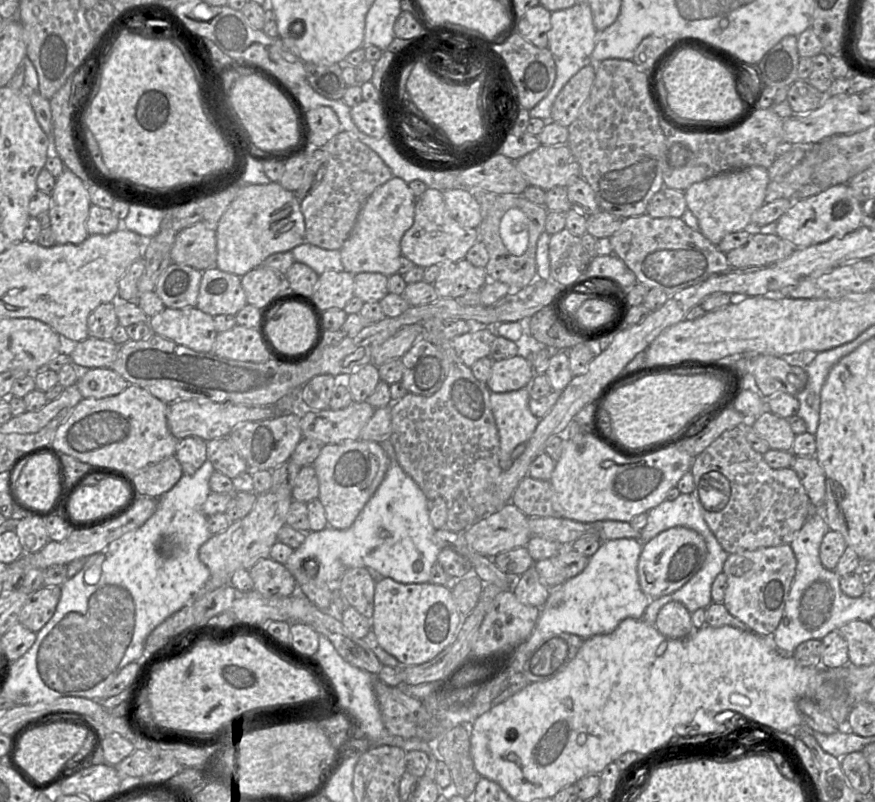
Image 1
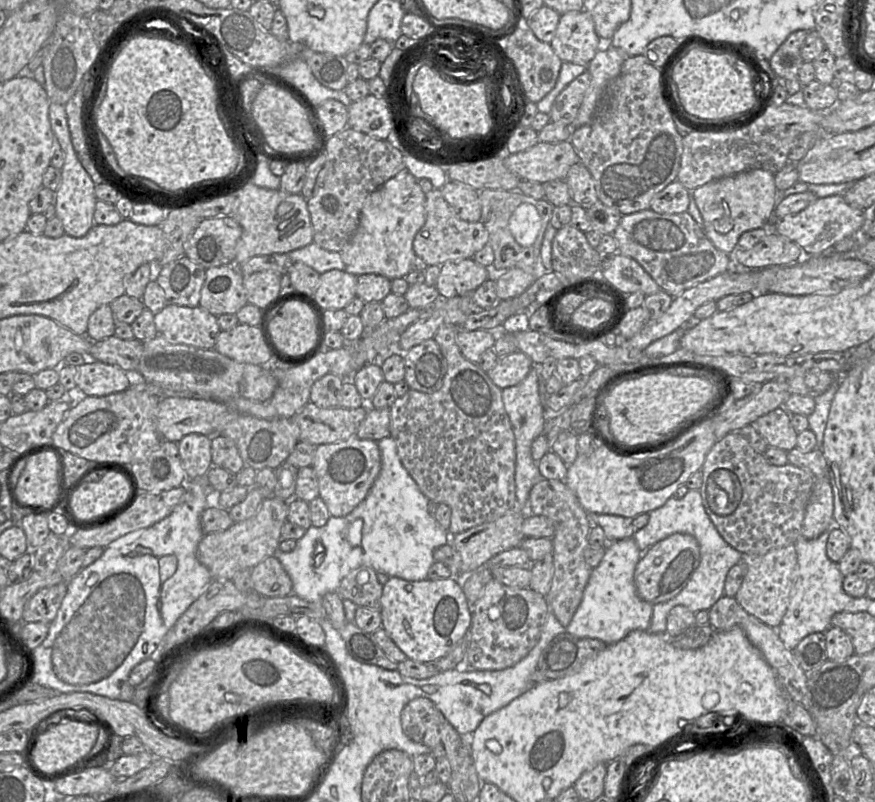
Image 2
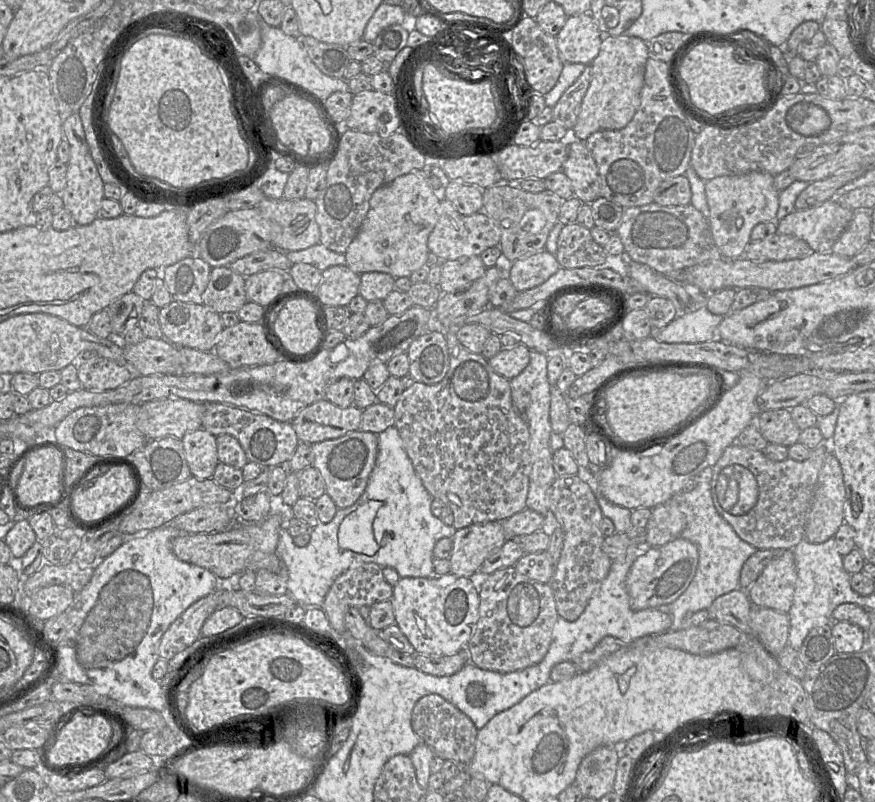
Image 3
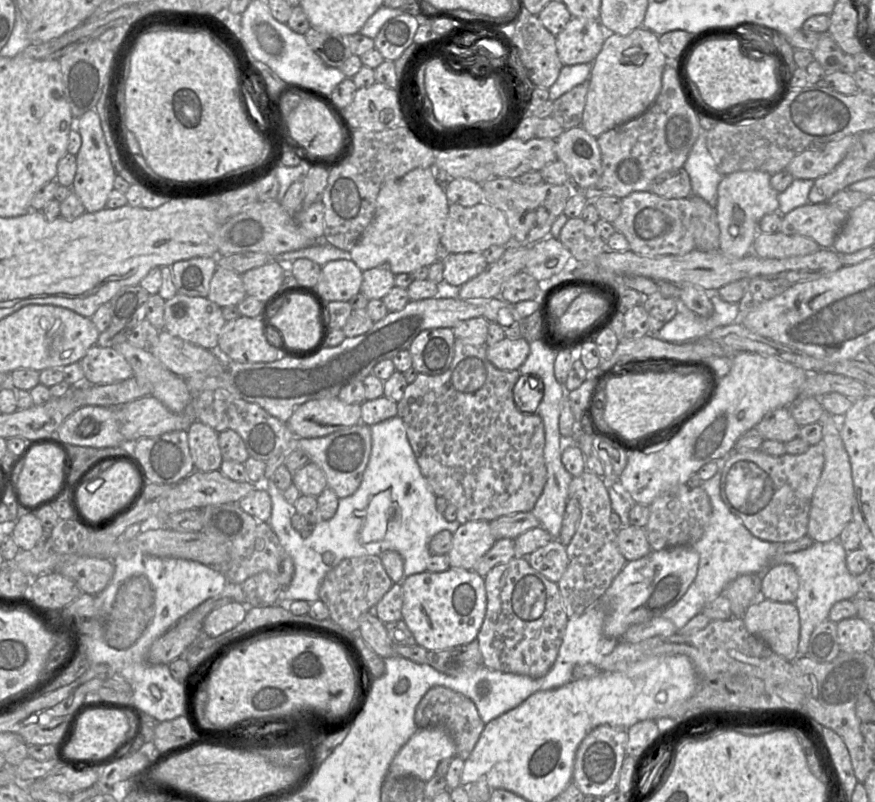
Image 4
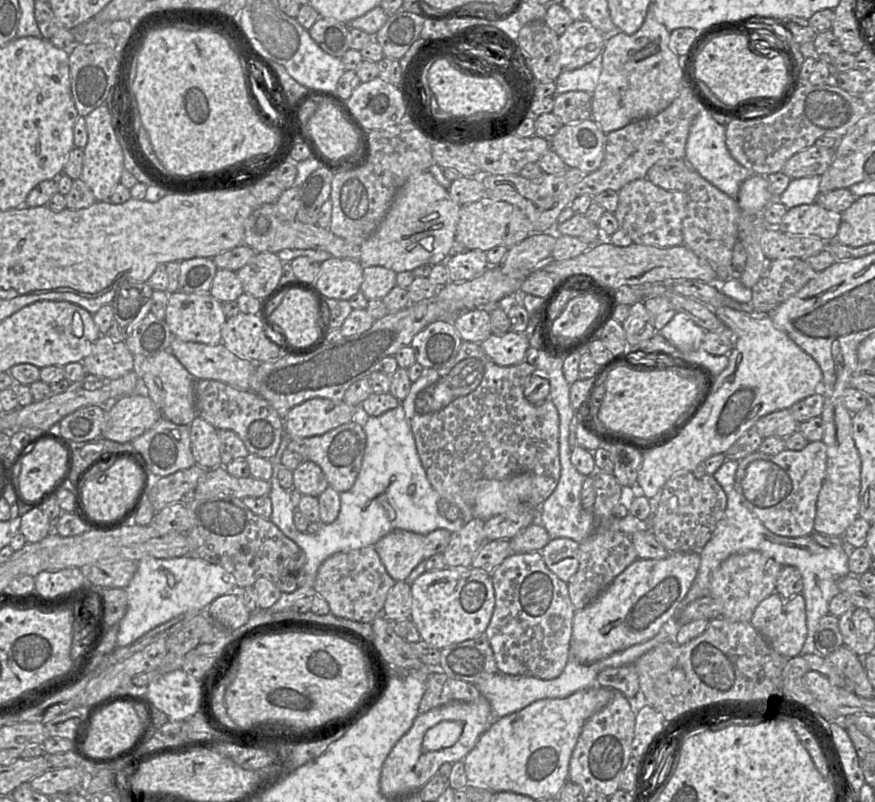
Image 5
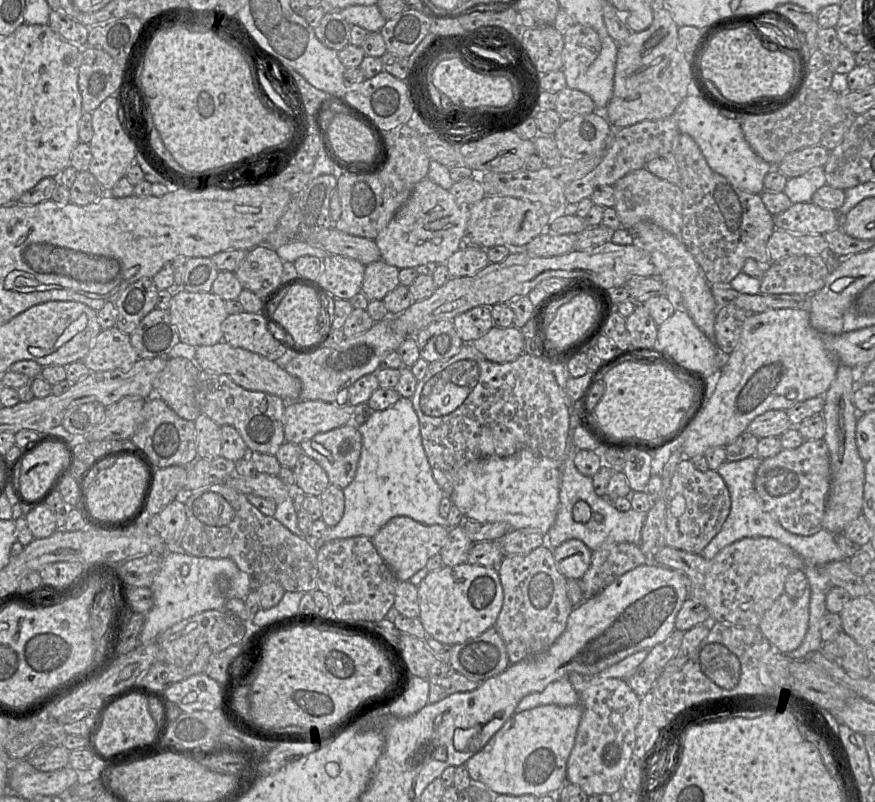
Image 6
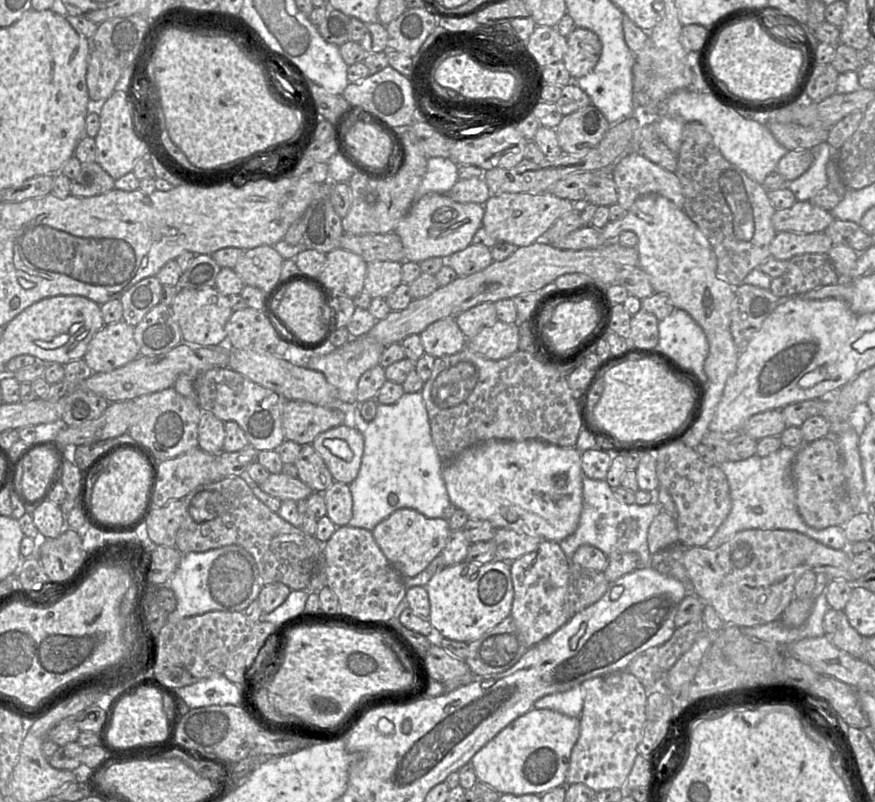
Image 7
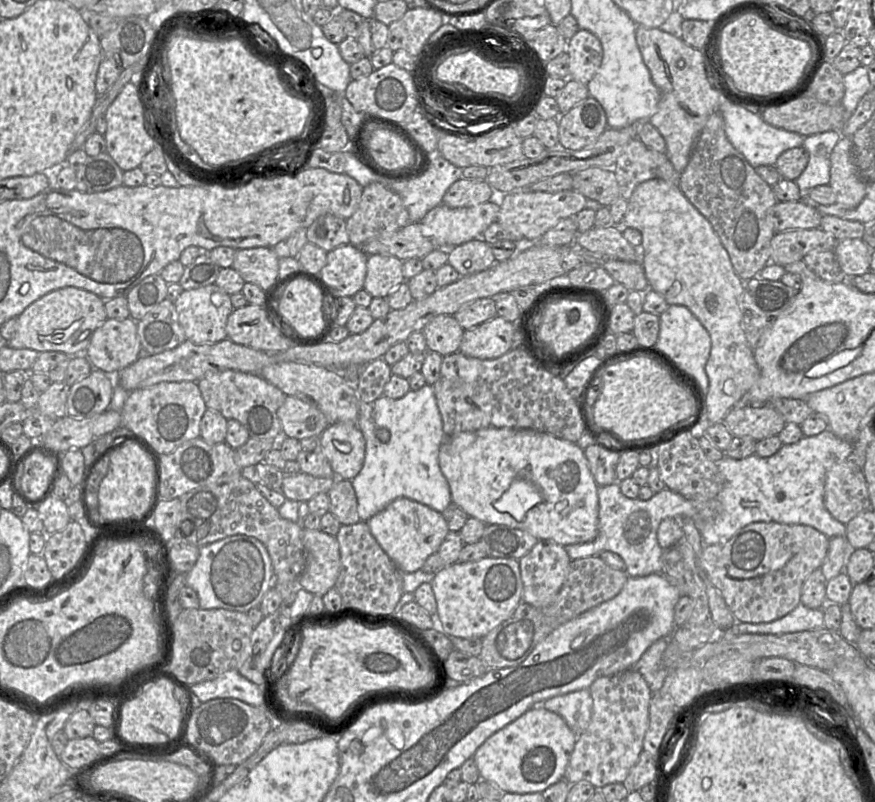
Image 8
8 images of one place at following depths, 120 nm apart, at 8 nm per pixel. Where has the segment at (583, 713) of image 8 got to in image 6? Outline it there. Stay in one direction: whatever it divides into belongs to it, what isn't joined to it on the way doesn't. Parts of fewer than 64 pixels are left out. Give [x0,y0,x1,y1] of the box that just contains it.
[516,677,579,713]

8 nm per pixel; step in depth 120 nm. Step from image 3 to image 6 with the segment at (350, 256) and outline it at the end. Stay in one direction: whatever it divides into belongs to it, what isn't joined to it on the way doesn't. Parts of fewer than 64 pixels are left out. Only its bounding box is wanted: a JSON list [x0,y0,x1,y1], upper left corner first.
[374,177,469,269]

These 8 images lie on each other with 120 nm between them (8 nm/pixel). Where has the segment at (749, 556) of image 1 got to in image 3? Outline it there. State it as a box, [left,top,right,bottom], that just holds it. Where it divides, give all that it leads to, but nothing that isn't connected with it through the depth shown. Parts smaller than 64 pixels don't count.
[746,549,797,613]

